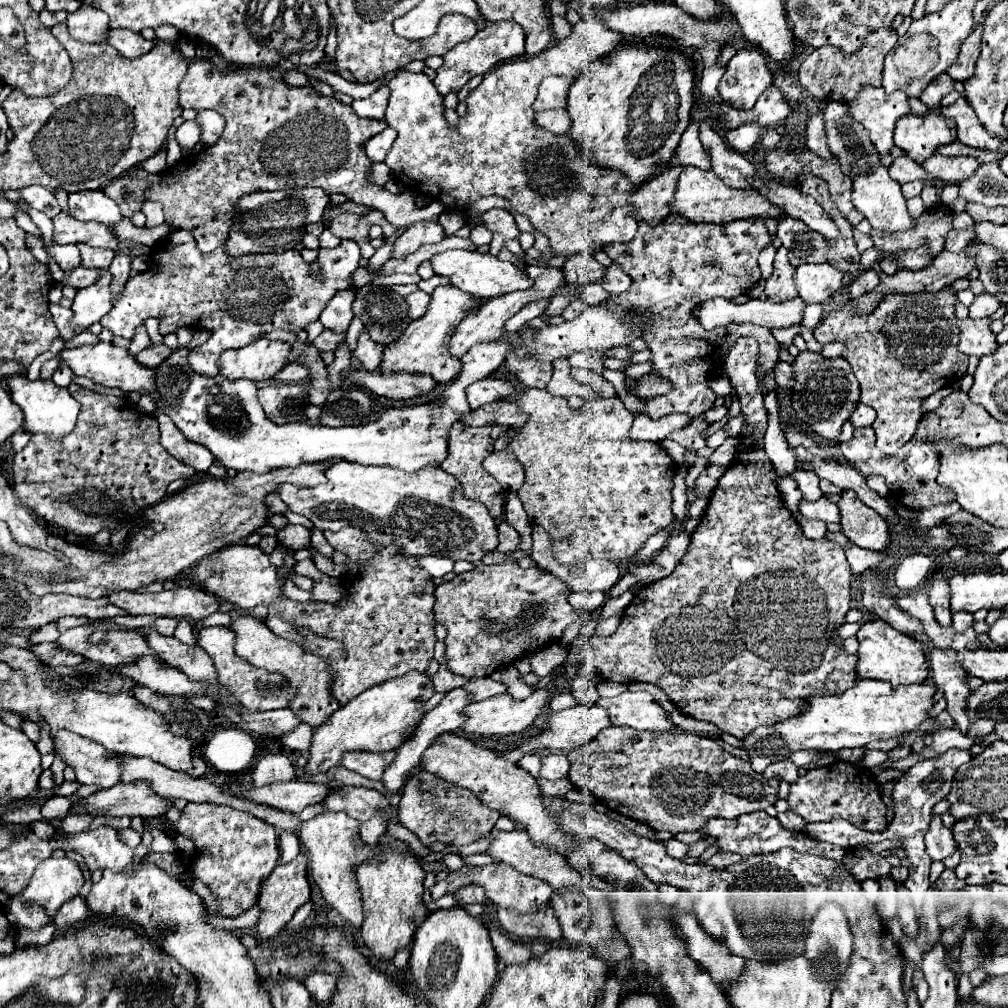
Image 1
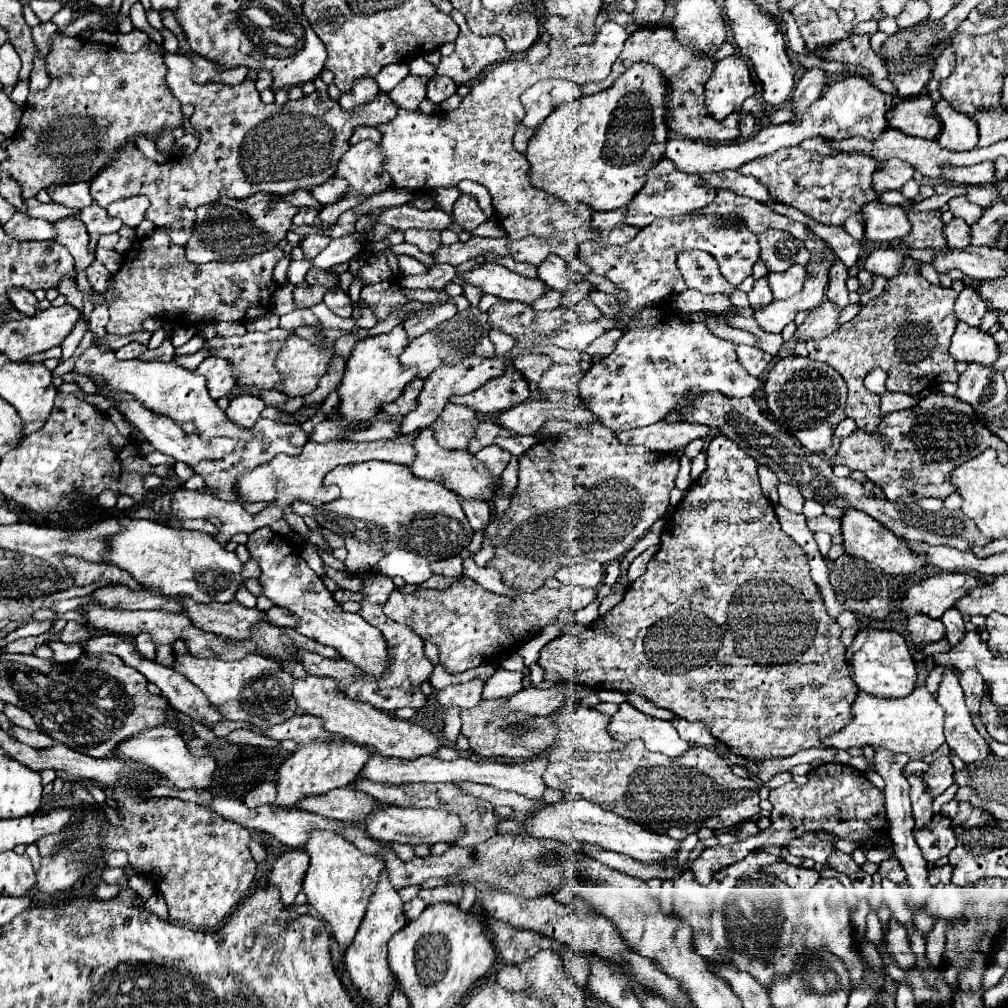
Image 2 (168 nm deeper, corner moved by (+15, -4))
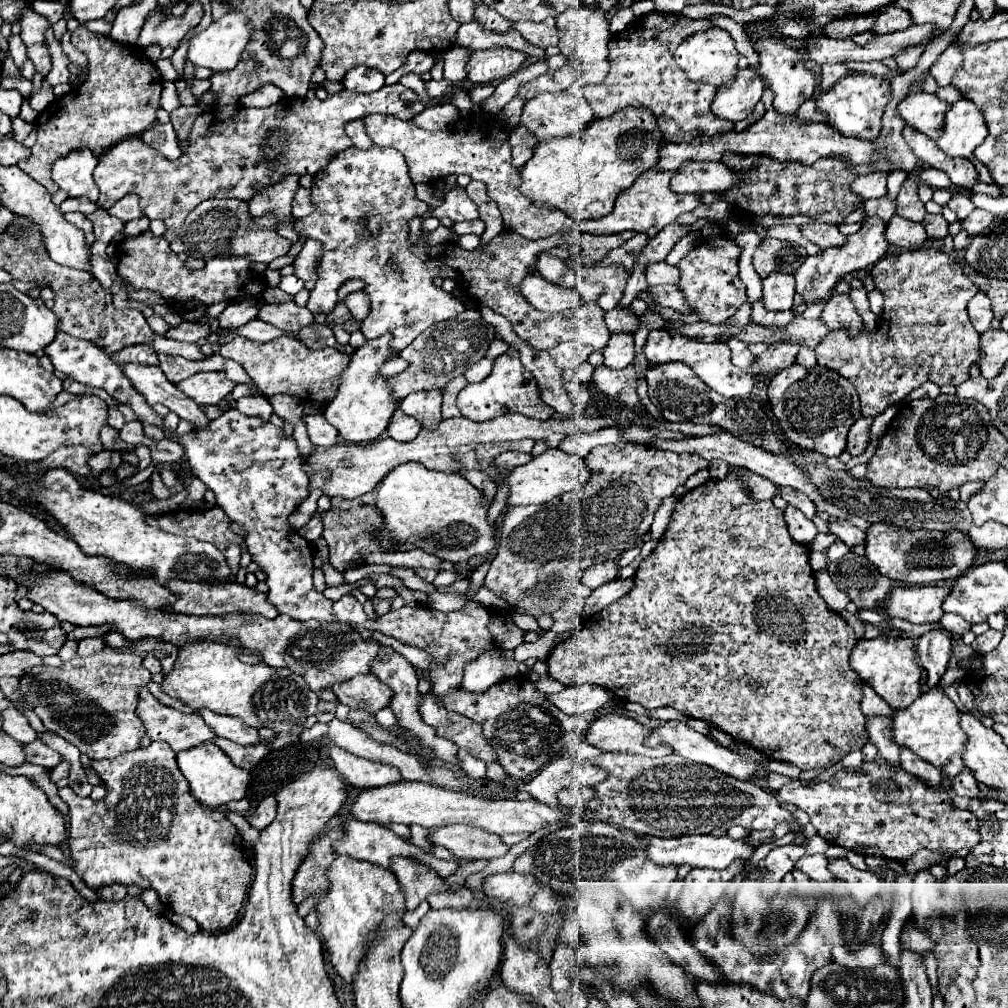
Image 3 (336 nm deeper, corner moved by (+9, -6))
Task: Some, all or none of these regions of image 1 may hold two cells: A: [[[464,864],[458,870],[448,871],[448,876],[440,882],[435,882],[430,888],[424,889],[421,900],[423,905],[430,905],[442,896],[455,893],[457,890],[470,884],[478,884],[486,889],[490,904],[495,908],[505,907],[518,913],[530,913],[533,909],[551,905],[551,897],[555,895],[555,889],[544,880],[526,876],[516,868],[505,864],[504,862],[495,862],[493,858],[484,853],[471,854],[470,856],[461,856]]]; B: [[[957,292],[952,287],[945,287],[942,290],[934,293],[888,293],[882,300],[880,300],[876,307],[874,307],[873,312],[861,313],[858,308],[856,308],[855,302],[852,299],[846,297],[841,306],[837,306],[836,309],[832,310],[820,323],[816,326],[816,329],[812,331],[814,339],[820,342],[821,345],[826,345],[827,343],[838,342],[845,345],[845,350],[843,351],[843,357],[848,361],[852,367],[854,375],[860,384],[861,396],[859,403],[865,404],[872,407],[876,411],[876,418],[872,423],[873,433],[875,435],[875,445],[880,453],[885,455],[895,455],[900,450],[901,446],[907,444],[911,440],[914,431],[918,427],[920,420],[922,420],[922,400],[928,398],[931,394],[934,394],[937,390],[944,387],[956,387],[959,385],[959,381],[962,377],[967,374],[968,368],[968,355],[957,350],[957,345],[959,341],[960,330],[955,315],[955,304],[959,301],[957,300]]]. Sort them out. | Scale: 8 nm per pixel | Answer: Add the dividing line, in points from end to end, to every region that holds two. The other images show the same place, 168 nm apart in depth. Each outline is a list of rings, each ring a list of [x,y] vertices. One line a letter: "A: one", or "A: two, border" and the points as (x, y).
A: two, border (494, 861), (483, 865), (465, 865)
B: one

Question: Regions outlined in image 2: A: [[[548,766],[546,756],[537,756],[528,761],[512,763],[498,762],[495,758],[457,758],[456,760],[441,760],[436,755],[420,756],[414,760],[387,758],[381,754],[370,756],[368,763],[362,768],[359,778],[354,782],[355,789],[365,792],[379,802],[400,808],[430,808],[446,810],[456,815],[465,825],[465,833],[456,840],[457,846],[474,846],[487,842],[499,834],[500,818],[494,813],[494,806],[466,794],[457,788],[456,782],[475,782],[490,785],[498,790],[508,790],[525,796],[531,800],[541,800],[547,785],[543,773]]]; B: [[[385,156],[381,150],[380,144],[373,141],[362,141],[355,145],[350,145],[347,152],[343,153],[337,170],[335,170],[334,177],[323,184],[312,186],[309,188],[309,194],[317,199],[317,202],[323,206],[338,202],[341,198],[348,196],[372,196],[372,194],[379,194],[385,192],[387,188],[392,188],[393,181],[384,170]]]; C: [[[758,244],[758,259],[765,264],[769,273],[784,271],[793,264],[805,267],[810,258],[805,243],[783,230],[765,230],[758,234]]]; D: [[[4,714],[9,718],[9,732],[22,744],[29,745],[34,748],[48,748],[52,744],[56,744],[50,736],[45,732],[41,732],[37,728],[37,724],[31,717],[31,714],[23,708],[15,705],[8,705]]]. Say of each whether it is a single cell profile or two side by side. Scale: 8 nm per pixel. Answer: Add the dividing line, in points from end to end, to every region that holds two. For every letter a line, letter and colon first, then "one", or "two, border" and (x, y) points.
A: two, border (359, 778), (363, 776), (377, 782), (426, 781), (455, 783)
B: two, border (333, 178), (341, 178), (347, 184), (347, 188), (341, 195), (342, 197)
C: one
D: two, border (10, 721), (12, 720), (25, 728), (37, 729)

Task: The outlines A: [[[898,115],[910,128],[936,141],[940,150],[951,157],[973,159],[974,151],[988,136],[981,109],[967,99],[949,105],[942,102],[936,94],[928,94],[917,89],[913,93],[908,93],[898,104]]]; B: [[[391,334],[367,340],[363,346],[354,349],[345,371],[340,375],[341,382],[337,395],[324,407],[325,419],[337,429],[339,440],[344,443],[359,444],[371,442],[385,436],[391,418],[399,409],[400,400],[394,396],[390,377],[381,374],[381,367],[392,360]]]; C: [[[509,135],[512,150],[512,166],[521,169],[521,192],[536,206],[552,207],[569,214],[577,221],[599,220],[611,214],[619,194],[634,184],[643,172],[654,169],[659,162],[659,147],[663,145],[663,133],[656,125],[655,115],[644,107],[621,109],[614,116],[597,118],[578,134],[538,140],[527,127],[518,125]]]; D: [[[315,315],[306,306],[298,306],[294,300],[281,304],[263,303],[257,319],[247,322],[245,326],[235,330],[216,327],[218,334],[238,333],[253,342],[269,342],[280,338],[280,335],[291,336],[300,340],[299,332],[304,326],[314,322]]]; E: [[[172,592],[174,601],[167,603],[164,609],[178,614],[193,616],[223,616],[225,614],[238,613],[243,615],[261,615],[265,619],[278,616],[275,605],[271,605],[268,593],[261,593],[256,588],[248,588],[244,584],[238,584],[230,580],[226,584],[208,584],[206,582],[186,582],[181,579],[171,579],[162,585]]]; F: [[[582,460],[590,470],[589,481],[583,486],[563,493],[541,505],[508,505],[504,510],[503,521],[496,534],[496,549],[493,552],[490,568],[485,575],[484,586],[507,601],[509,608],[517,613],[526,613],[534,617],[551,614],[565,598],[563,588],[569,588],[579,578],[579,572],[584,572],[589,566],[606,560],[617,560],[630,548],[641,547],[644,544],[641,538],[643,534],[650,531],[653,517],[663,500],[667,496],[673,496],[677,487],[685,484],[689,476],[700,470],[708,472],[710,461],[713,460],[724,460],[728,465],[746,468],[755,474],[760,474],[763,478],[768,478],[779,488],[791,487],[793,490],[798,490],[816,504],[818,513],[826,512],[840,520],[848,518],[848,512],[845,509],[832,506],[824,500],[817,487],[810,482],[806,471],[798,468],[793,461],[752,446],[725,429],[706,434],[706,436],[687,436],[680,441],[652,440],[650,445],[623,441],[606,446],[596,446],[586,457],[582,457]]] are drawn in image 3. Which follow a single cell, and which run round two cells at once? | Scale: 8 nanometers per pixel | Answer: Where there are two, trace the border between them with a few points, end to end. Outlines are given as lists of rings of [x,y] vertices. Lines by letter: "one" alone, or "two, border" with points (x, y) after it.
A: two, border (950, 105), (944, 113), (942, 131), (936, 140)
B: one
C: two, border (540, 141), (533, 148), (532, 156), (521, 168)
D: two, border (257, 319), (278, 327), (298, 333)
E: one
F: two, border (650, 445), (663, 450), (698, 454), (709, 461)

